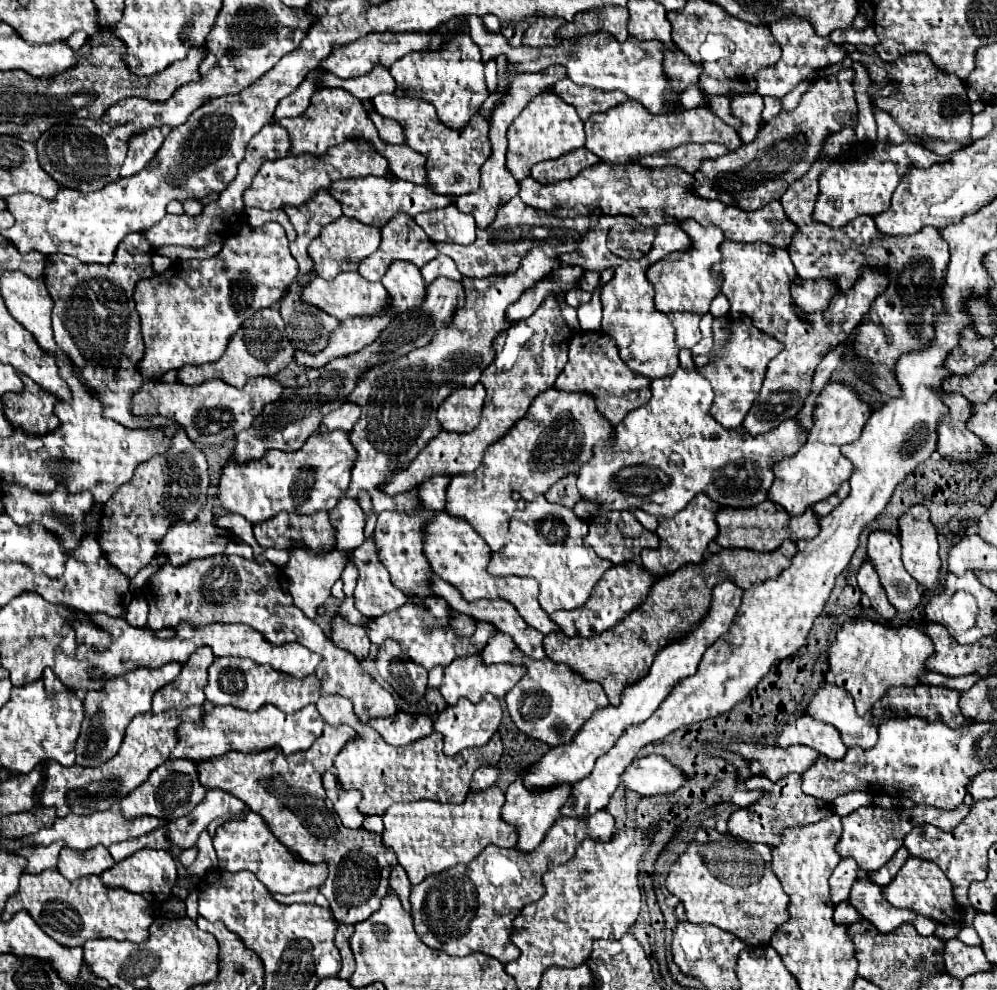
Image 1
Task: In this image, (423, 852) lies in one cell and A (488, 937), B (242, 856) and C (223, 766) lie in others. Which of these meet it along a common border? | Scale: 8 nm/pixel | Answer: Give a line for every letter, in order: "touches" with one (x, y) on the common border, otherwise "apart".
A: touches (464, 863)
B: apart
C: touches (389, 847)

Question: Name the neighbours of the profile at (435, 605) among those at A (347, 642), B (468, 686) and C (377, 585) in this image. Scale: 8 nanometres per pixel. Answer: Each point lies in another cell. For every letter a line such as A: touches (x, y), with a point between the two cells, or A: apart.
A: touches (368, 635)
B: touches (462, 656)
C: touches (390, 611)

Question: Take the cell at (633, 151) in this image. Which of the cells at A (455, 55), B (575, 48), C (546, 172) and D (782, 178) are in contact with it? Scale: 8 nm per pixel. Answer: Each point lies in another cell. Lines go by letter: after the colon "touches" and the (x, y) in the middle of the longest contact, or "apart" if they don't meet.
A: apart
B: touches (662, 114)
C: touches (592, 152)
D: touches (738, 149)

